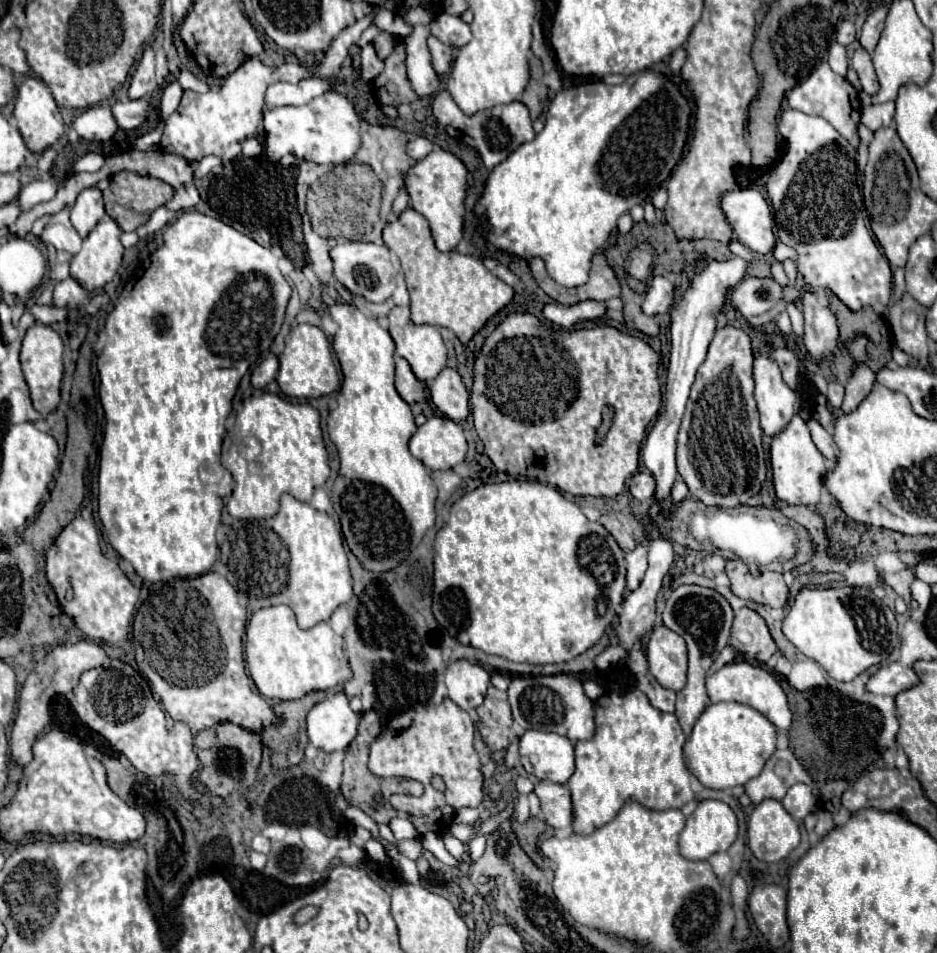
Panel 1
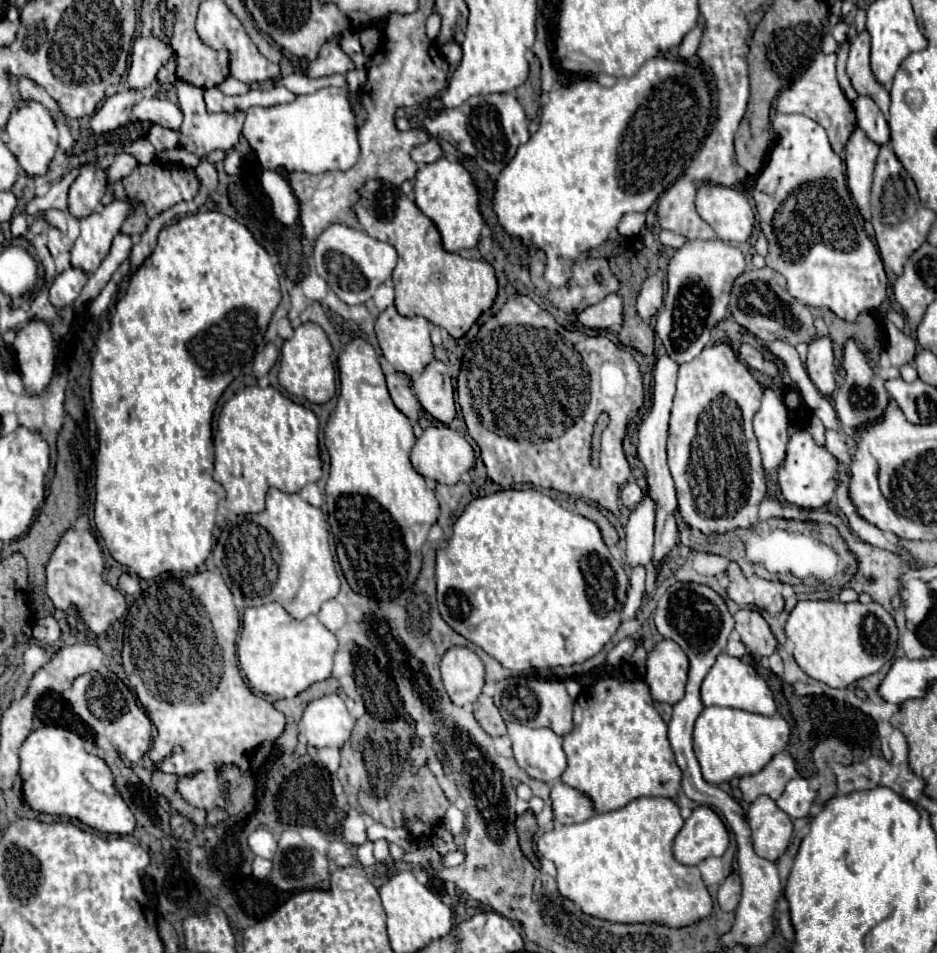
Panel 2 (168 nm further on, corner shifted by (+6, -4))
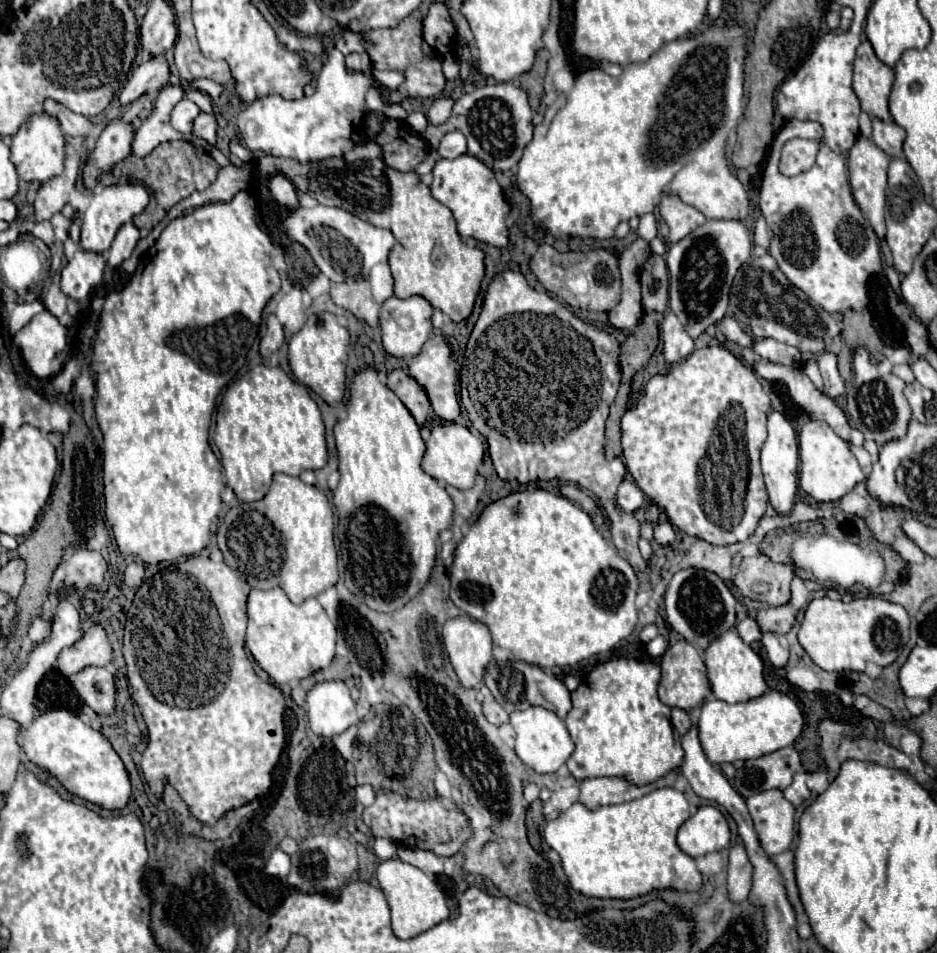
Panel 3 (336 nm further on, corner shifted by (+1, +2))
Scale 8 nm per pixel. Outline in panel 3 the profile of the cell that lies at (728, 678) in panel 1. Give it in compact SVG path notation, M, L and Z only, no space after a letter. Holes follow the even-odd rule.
M734 630L726 632L726 636L720 636L714 644L710 644L710 648L704 652L704 664L708 670L708 682L710 682L712 696L728 704L760 698L762 694L770 690L764 680L764 664L760 656L750 646L746 646L740 640L738 632Z

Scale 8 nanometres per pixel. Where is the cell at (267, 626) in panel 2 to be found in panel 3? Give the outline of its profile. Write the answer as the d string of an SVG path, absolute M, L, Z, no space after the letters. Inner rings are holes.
M282 588L272 590L252 590L247 599L248 620L246 629L246 646L252 652L258 666L276 682L276 684L290 684L308 678L310 674L324 670L334 660L334 646L336 646L336 626L326 616L324 608L318 604L316 598L302 602L300 606L292 604Z

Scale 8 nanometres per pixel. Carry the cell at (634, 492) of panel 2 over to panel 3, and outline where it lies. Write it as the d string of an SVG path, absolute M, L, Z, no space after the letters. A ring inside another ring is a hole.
M624 480L618 488L618 504L626 510L626 512L634 512L644 504L646 496L644 492L636 486L636 482L632 480Z

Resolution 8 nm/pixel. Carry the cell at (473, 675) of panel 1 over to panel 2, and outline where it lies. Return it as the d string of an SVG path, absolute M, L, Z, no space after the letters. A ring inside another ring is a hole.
M451 646L441 660L441 676L457 706L473 704L483 688L483 662L469 648Z

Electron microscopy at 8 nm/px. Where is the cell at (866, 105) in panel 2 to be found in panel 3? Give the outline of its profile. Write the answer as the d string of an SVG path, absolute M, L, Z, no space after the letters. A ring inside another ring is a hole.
M872 116L872 140L888 156L902 156L904 136L906 136L904 128L900 128L896 122L884 122Z

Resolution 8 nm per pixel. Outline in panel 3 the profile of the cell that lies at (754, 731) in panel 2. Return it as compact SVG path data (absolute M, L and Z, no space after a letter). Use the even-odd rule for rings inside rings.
M776 690L760 698L738 702L738 704L708 700L706 704L702 704L700 718L698 718L700 744L706 758L712 764L750 760L776 752L778 748L786 748L794 744L794 740L800 736L802 726L804 726L804 718L796 702Z

